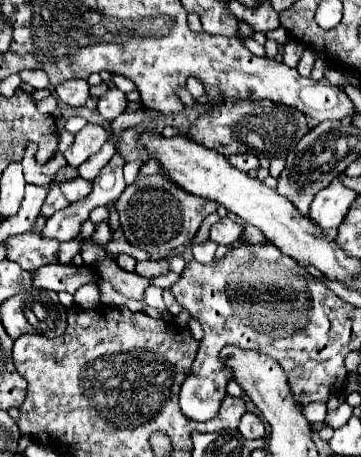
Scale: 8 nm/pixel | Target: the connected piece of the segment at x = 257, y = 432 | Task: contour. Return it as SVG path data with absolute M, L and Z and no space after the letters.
M244 413L244 417L240 419L240 425L238 425L238 431L246 439L262 439L266 435L262 419L258 415L254 415L254 413Z

